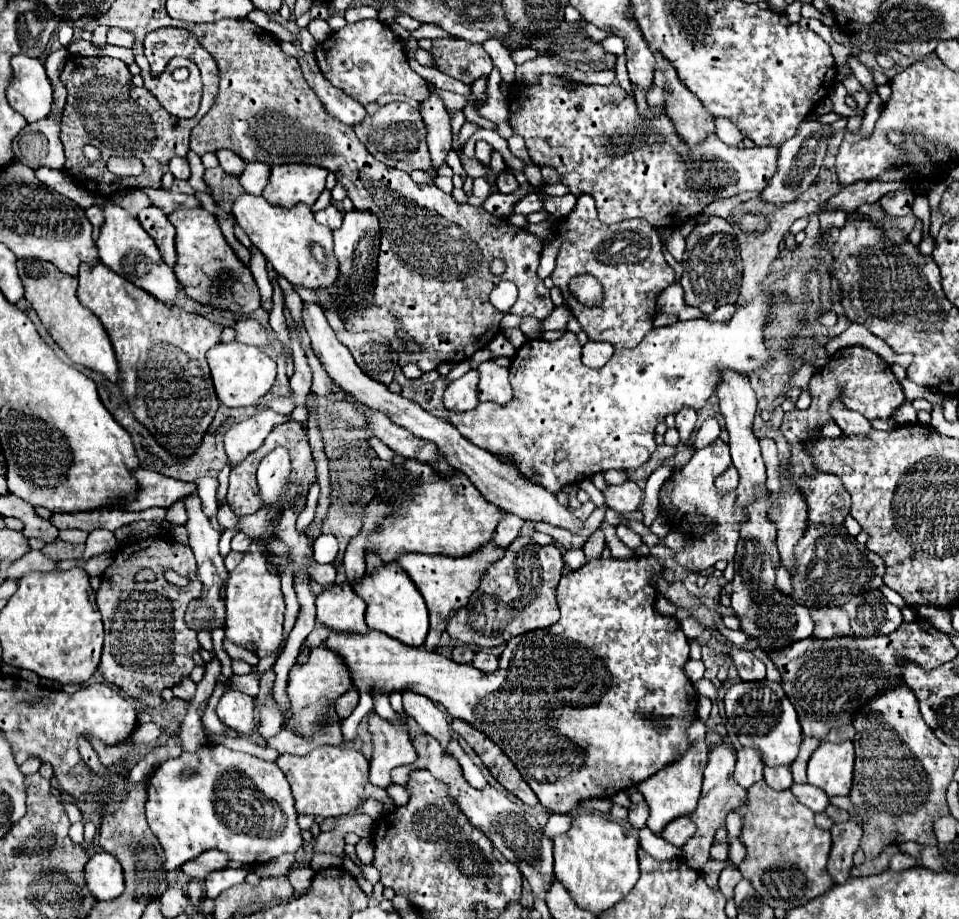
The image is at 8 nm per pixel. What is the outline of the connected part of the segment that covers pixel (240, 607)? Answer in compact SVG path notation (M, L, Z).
M255 544L245 552L241 564L233 572L229 572L225 604L227 604L225 636L229 642L255 650L259 658L271 656L277 651L282 641L285 596L281 592L279 576L267 572L265 554Z

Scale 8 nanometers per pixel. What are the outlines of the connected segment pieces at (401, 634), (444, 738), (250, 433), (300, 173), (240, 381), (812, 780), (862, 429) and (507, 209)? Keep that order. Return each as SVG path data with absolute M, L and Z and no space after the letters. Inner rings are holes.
M383 564L373 576L365 574L353 590L367 602L365 620L371 630L383 632L407 646L423 646L429 632L427 606L419 590L411 584L411 578L397 564Z
M403 690L403 706L405 706L405 714L415 718L417 724L423 728L425 734L433 736L449 754L449 740L451 740L451 728L449 722L445 718L445 714L425 696Z
M259 412L251 416L249 420L233 424L225 434L225 452L229 456L231 466L235 466L239 460L243 460L249 452L257 450L267 434L273 430L273 426L287 422L289 416L281 416L277 412Z
M277 164L271 168L263 198L285 208L293 208L299 202L313 206L313 202L325 188L325 178L325 168L311 164Z
M241 342L217 344L213 350L207 352L207 364L211 368L211 378L213 378L219 402L231 408L257 404L259 398L263 398L271 390L277 374L275 362L261 348L247 346Z
M821 742L807 766L809 784L821 788L827 796L849 796L853 782L853 744Z
M833 402L831 412L833 412L833 420L845 434L865 434L867 436L871 432L871 422L859 412L851 412L839 402Z
M519 188L517 192L513 192L513 194L501 194L501 192L495 192L495 194L491 194L485 202L483 202L483 206L489 210L489 212L493 212L495 216L509 216L511 214L511 208L513 208L513 204L521 198L521 196L525 196L527 194L527 188Z

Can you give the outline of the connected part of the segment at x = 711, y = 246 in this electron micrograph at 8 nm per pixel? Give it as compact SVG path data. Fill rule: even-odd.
M711 216L707 222L697 224L687 236L687 248L683 254L683 278L685 304L699 308L703 314L711 314L723 304L735 304L741 286L741 258L735 228L719 216Z

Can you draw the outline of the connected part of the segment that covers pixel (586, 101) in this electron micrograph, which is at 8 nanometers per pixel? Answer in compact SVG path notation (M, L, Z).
M543 74L539 86L523 86L513 82L509 88L509 124L513 132L525 138L525 146L535 164L547 164L557 168L561 180L577 196L587 192L597 202L599 220L615 224L631 218L643 218L651 226L673 228L699 214L715 198L729 198L737 192L763 192L773 174L777 172L777 146L755 148L731 148L717 136L707 138L697 150L689 150L685 142L675 134L675 128L665 112L655 116L651 110L647 116L637 114L635 100L617 84L611 86L579 86L567 88L553 74Z

